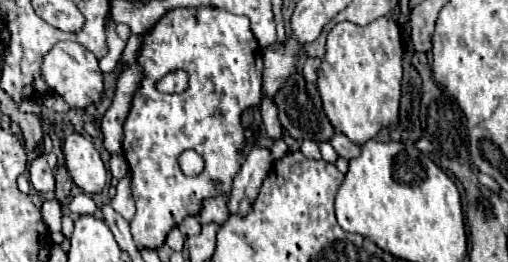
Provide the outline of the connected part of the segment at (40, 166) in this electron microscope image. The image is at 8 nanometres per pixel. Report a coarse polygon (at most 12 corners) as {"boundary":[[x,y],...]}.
{"boundary":[[45,135],[30,164],[30,182],[40,194],[54,192],[54,172],[47,163],[52,140]]}

